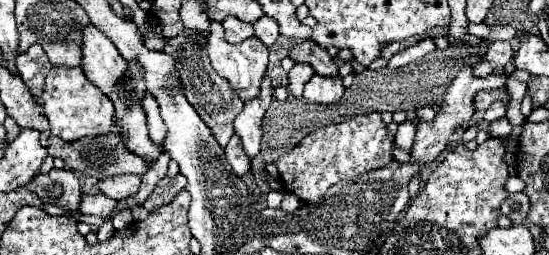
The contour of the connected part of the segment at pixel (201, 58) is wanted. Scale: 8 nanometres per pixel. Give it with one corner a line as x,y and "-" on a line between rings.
183,30
179,36
165,42
165,52
177,60
177,70
185,86
185,96
189,104
197,110
197,114
203,118
209,130
213,130
215,140
221,146
225,146
233,136
233,120
243,110
243,102
237,98
237,94
233,94
231,86
221,76
217,76
217,72
211,70
209,56
205,50
207,50
207,38
199,36
197,32

